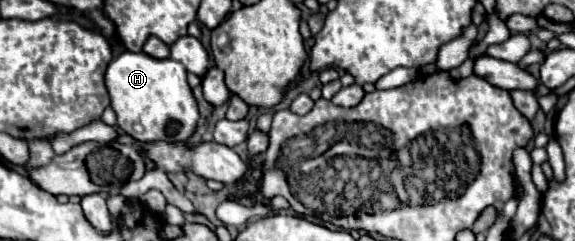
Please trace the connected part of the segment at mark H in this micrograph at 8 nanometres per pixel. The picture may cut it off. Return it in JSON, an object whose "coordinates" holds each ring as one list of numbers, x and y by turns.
{"coordinates":[[122,52,118,58,114,58,108,64,106,70,106,88,110,92,110,100,112,100,112,108,118,116,118,126,130,134,132,138,140,140,140,142,168,142,168,144,176,144,176,142,186,142,194,132,196,132,196,124,200,118,198,112,198,104,196,98,186,82,186,68,182,64,178,64,172,58,164,58,164,60,156,60,144,52]]}

